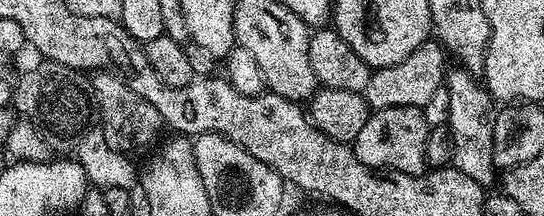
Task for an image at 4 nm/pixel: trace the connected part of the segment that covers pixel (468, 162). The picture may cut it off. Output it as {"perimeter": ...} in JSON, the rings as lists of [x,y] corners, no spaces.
{"perimeter":[[[461,67],[447,72],[444,87],[448,91],[448,124],[452,131],[453,168],[468,179],[476,179],[483,187],[490,187],[496,181],[496,166],[493,161],[493,125],[496,102],[486,90],[485,84],[475,74]]]}

